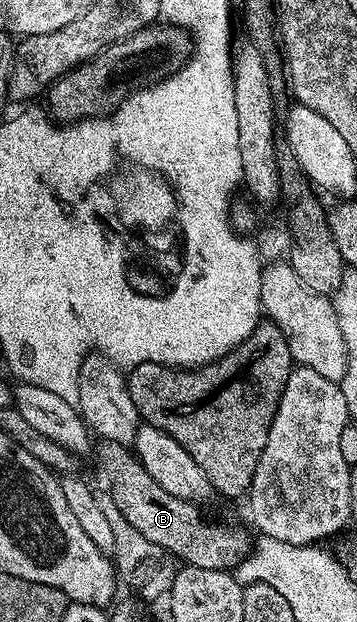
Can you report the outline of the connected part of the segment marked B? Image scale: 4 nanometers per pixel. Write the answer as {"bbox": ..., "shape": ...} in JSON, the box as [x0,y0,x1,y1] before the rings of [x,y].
{"bbox":[96,440,252,570],"shape":[[[102,440],[97,445],[96,456],[110,479],[110,497],[120,506],[120,514],[128,518],[128,523],[136,526],[144,538],[149,538],[160,546],[163,553],[179,556],[183,565],[204,570],[232,570],[252,551],[252,536],[234,524],[221,524],[218,520],[205,520],[197,503],[193,500],[176,498],[168,494],[164,486],[156,483],[156,478],[144,470],[138,457],[127,445],[111,440]]]}

